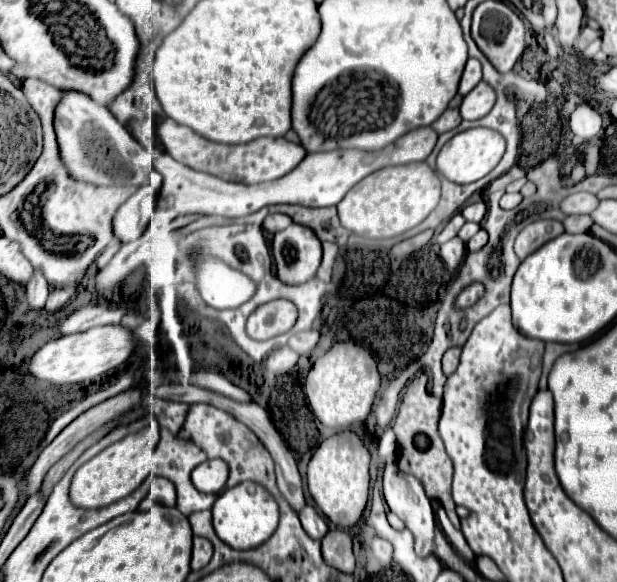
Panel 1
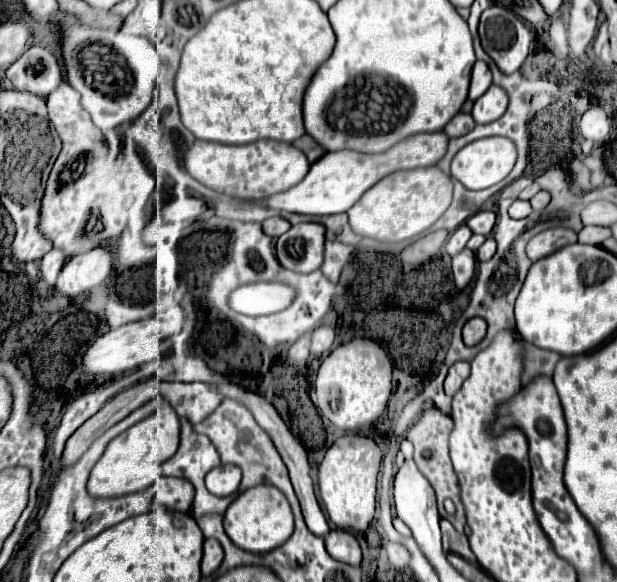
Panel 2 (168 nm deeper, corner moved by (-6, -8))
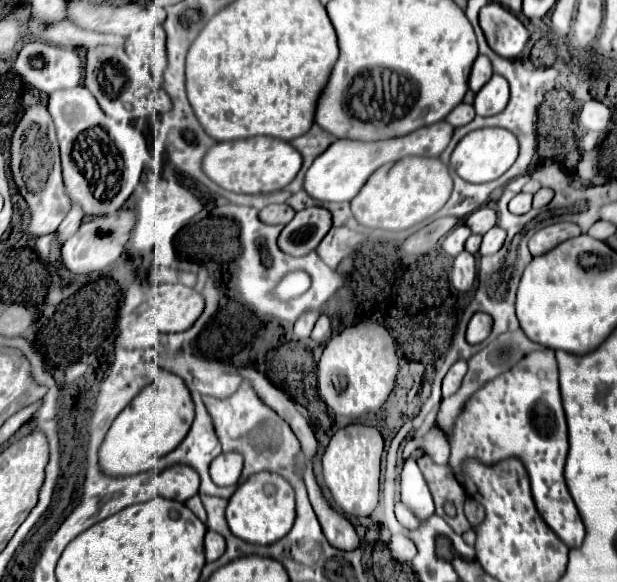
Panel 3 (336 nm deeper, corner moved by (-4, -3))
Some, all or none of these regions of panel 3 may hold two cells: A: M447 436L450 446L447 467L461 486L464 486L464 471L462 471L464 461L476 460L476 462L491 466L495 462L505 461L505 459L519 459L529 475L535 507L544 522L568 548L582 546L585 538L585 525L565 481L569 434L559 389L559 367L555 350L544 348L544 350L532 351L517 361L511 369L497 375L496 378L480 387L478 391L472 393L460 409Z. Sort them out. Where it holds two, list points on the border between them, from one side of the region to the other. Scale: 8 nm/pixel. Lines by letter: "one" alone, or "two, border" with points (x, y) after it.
A: one

